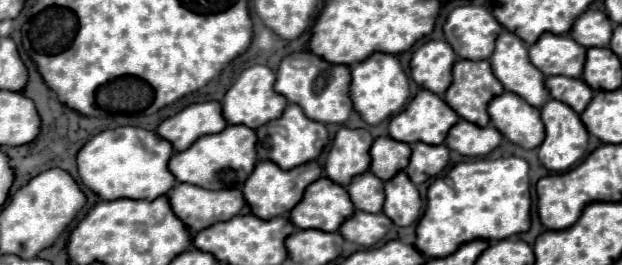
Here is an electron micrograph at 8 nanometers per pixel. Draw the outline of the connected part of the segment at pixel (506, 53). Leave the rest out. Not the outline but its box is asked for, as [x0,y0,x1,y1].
[490,31,550,107]

